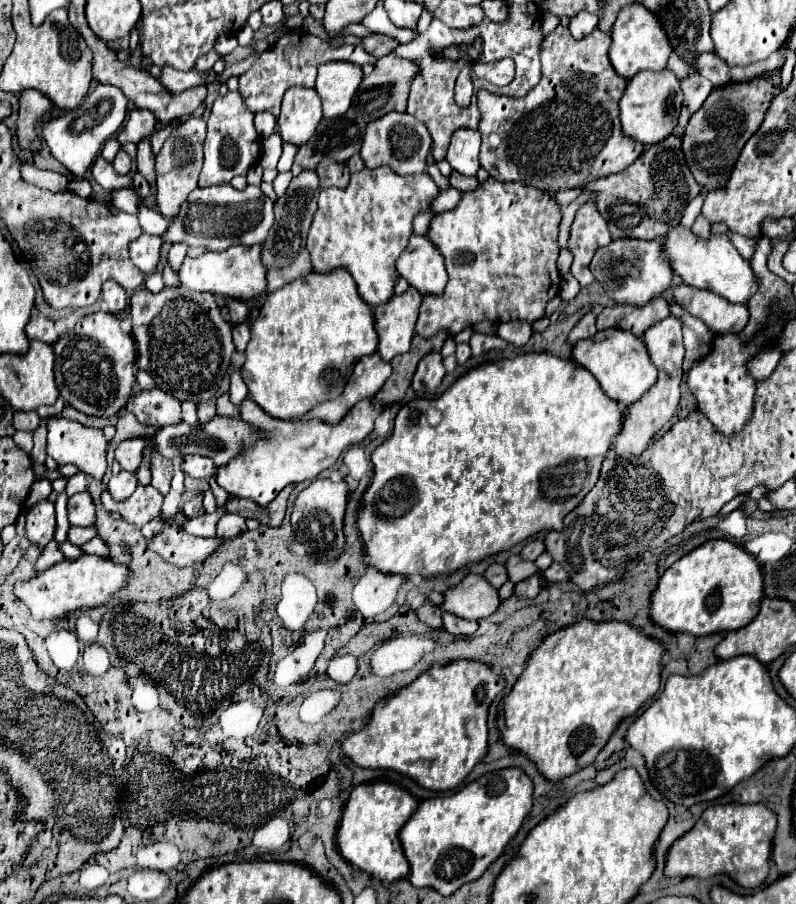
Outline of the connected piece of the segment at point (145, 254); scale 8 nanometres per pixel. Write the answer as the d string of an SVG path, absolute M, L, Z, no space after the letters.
M142 233L140 239L132 241L128 251L130 251L130 259L132 263L146 275L156 271L158 259L160 259L160 247L162 247L162 239L156 235L148 235Z

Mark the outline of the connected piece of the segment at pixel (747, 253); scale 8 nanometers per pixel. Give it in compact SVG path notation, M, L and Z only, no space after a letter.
M728 231L728 235L730 235L732 245L738 249L738 253L740 253L744 259L752 261L752 255L754 255L754 251L756 251L758 239L756 239L756 237L746 237L746 235L740 235L740 233L734 233L734 231Z

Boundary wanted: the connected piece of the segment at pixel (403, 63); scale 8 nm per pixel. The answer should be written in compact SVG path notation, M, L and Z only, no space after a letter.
M394 55L382 57L374 65L374 71L368 77L364 77L358 87L358 89L366 89L366 93L360 93L354 97L356 101L352 103L352 107L346 115L336 117L336 119L322 119L316 129L316 135L300 147L300 151L296 155L296 163L300 163L304 169L314 169L322 161L322 157L326 157L330 153L332 153L332 159L346 163L352 155L356 155L360 151L368 121L380 119L382 115L392 113L392 111L406 111L408 87L412 85L414 73L416 73L416 63L408 63L406 59L396 59Z

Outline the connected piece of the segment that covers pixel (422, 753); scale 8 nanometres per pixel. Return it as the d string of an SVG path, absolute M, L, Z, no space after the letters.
M466 659L450 661L444 665L434 663L410 685L378 701L364 729L344 739L340 743L340 751L362 769L394 769L414 779L420 787L432 791L456 789L466 779L466 775L474 769L474 765L478 765L484 759L488 751L486 715L492 699L502 689L504 689L504 679L494 675L492 669L484 663L466 661Z

